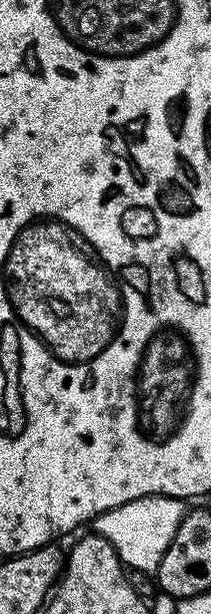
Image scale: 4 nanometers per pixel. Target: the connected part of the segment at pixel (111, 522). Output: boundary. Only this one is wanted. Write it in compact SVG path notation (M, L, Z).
M142 496L133 502L125 502L113 510L101 514L93 521L93 532L94 535L105 538L110 542L113 550L117 550L119 559L128 569L136 568L139 571L151 574L158 569L165 550L169 550L169 546L173 542L173 534L177 534L177 526L181 526L185 515L183 504L182 499L173 496Z

